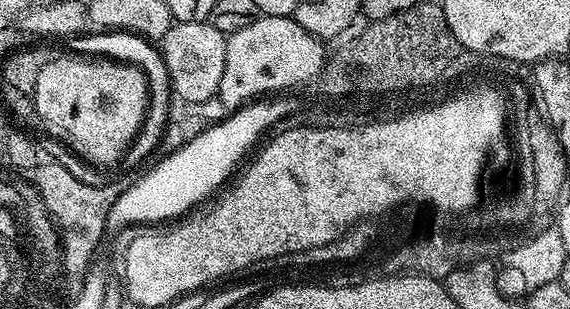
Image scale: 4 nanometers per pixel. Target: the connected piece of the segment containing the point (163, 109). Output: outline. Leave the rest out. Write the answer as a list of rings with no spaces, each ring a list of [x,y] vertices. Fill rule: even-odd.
[[[121,30],[99,31],[97,33],[76,35],[71,37],[67,44],[74,54],[89,54],[94,58],[109,58],[115,62],[125,62],[135,68],[141,68],[148,85],[148,103],[146,105],[146,118],[138,129],[138,135],[126,149],[125,163],[138,164],[150,155],[155,155],[156,149],[162,140],[167,120],[169,118],[172,89],[170,75],[166,73],[166,64],[162,61],[159,49],[143,36]]]

